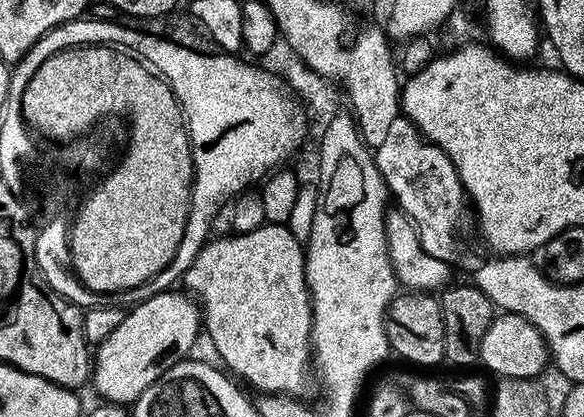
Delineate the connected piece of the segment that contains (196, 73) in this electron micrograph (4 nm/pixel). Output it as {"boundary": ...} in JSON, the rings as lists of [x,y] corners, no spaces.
{"boundary":[[[79,16],[71,22],[61,22],[52,27],[34,43],[33,61],[42,62],[58,50],[71,46],[101,44],[129,48],[170,84],[185,118],[192,145],[193,192],[184,237],[167,267],[150,282],[119,295],[119,303],[129,308],[171,289],[177,281],[179,283],[209,239],[210,223],[218,208],[236,197],[234,195],[238,192],[243,193],[248,188],[246,186],[287,158],[296,138],[294,100],[286,88],[287,83],[280,76],[260,66],[250,66],[233,55],[180,48],[180,44],[141,33],[135,27],[134,31],[132,27],[121,26],[118,22],[101,22],[98,18],[86,17]]]}

